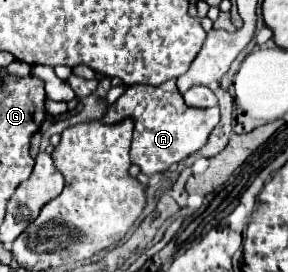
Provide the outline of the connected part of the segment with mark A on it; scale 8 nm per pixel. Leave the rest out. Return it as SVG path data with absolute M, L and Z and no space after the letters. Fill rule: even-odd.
M170 79L158 87L152 85L132 85L126 89L116 103L110 105L108 113L102 117L104 123L116 123L126 117L134 119L134 137L130 147L130 159L140 165L142 173L154 175L166 171L170 165L196 153L220 121L218 107L196 109L184 103L182 93L176 87L176 79Z

